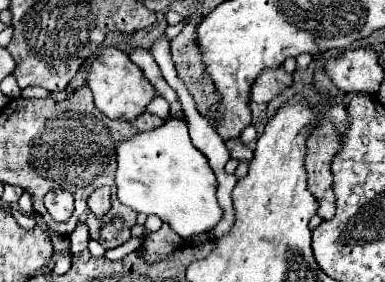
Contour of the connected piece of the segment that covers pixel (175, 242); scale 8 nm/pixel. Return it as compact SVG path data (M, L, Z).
M163 223L163 227L155 233L149 233L143 243L139 245L139 255L151 263L151 261L163 261L169 257L169 253L173 253L177 247L181 247L183 241L179 235L173 235L173 231L169 229L169 225Z

